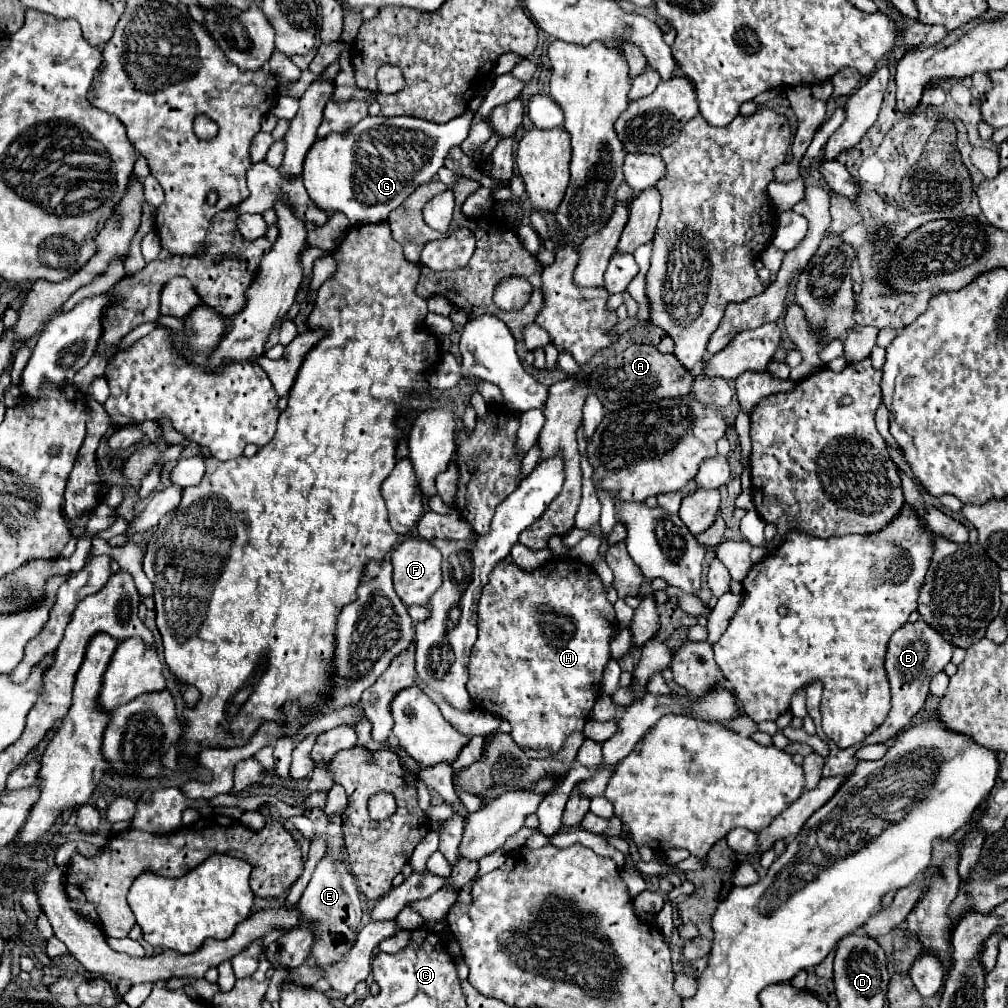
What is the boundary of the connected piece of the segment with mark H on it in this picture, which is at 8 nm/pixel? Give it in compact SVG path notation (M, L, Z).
M550 559L548 563L544 563L542 567L534 569L534 571L522 571L518 565L514 563L498 563L498 567L494 567L488 585L482 589L482 597L478 603L478 639L472 647L472 655L470 655L470 663L468 663L468 683L466 689L470 693L470 699L476 707L494 713L498 717L502 717L504 721L508 721L512 725L512 739L520 745L520 747L530 747L530 749L544 749L548 747L550 753L558 753L562 749L562 743L566 741L566 735L570 735L570 731L582 731L586 719L590 717L590 711L596 703L596 697L602 693L602 673L606 669L606 663L610 661L610 639L614 635L618 627L616 621L616 613L614 613L614 605L606 599L606 593L602 591L602 581L598 579L598 575L584 567L582 563L576 563L572 559Z

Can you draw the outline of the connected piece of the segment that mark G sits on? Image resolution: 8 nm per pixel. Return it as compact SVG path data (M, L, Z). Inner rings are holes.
M466 111L440 125L416 117L368 115L346 133L330 133L318 139L306 155L302 179L308 195L322 211L342 211L352 225L382 223L416 187L432 181L448 151L468 137L472 117ZM410 155L416 159L412 161Z

